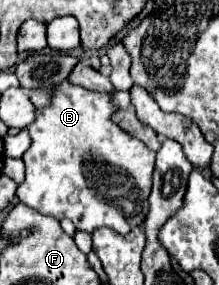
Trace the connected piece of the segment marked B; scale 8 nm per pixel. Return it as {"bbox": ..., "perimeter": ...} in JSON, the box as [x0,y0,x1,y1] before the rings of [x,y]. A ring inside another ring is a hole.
{"bbox":[18,81,156,235],"perimeter":[[[70,81],[54,85],[50,103],[38,109],[36,121],[26,127],[32,137],[32,145],[22,157],[26,165],[26,179],[18,187],[18,199],[58,221],[66,217],[76,225],[76,229],[88,233],[106,225],[120,235],[126,235],[132,227],[142,225],[148,213],[146,199],[152,189],[156,153],[112,121],[112,115],[116,111],[118,107],[112,103],[112,97],[108,93],[90,91]],[[88,155],[98,155],[112,167],[110,171],[126,171],[136,181],[140,203],[138,213],[132,215],[122,211],[100,191],[92,189],[92,185],[84,177],[84,163],[88,161]]]}

